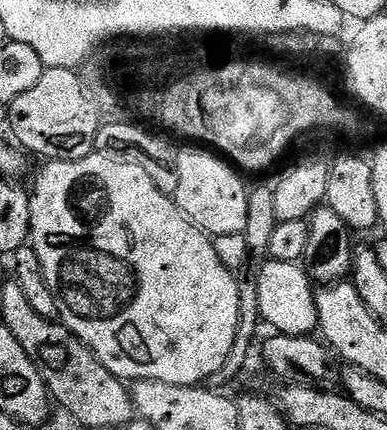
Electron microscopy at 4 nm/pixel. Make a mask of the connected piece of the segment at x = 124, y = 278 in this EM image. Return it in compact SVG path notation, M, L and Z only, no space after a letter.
M95 151L87 155L79 161L51 161L47 160L46 165L38 173L38 178L34 181L34 189L30 193L30 235L29 244L36 251L36 255L40 259L40 267L44 271L44 279L48 283L48 287L54 290L54 298L56 299L56 307L58 308L58 317L61 324L66 325L78 338L87 345L92 352L98 356L100 363L104 363L104 367L108 367L108 371L112 371L112 375L122 378L123 382L133 383L135 381L159 381L160 383L168 383L169 385L193 385L201 386L203 383L209 382L212 375L216 375L224 367L224 363L230 358L230 352L234 346L236 339L236 331L238 330L238 320L240 319L240 291L238 290L238 278L230 272L228 267L224 267L224 263L220 263L219 257L216 255L216 247L213 240L202 230L197 229L190 220L178 210L178 205L174 201L173 196L169 193L162 193L160 187L156 187L156 183L152 183L152 178L148 176L142 168L136 167L136 163L128 163L127 161L118 161L112 155L106 157L101 151Z

